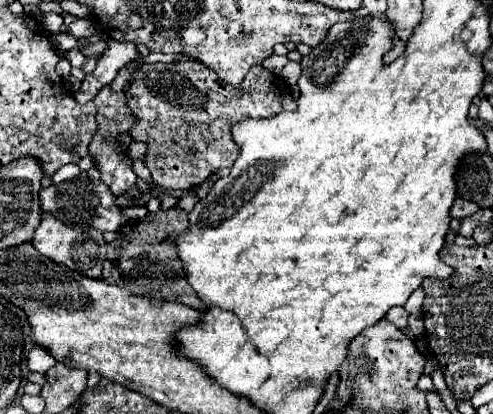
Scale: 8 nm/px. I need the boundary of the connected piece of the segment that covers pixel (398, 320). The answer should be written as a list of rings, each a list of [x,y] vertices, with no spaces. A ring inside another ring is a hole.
[[[393,306],[393,308],[387,312],[385,318],[391,320],[393,324],[397,324],[397,328],[405,328],[405,326],[407,326],[407,318],[409,318],[409,314],[407,314],[401,306]]]

